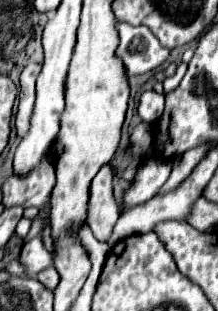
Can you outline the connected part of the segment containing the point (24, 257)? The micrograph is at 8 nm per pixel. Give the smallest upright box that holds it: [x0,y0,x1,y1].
[20,237,52,277]

